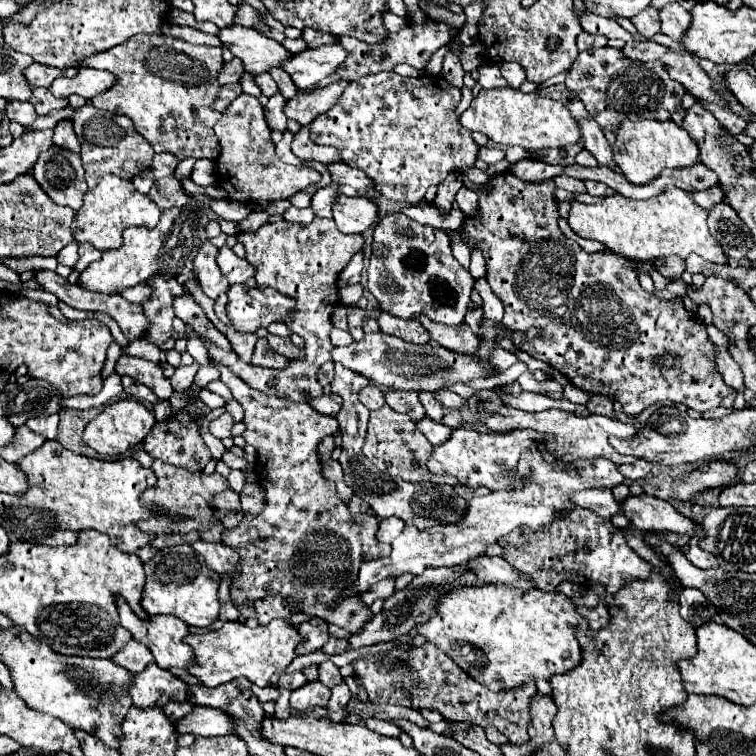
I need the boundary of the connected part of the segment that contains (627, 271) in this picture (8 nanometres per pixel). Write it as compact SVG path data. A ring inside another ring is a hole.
M506 172L506 174L498 174L494 178L490 178L492 182L492 188L486 192L486 194L480 194L480 216L482 220L476 220L476 218L468 218L464 228L458 230L458 234L464 238L464 242L468 246L478 246L486 258L486 280L494 292L494 296L500 298L500 302L504 304L504 320L502 324L506 328L510 328L510 332L514 332L512 336L512 342L514 342L514 348L520 346L520 350L528 352L532 358L536 360L542 360L546 364L550 364L552 368L556 368L558 372L562 372L576 388L588 392L588 394L604 394L604 396L612 396L614 400L618 400L622 404L622 412L626 416L638 416L644 408L648 408L650 404L654 402L674 402L674 404L684 404L696 412L706 412L710 408L716 408L720 406L720 402L730 394L734 392L730 386L724 384L720 372L716 370L716 362L714 362L714 352L716 352L716 346L710 342L708 334L706 334L706 328L704 324L694 316L690 314L684 304L682 304L682 298L676 298L676 300L662 300L654 294L646 294L646 290L642 290L640 282L638 282L638 270L634 266L632 260L628 260L626 256L620 256L616 252L610 252L610 250L602 250L602 252L594 252L594 254L588 254L584 252L574 240L566 238L562 234L562 230L558 228L558 208L556 208L556 198L554 198L554 182L552 180L546 180L546 182L538 182L538 184L528 184L528 182L522 182L518 180L514 174ZM530 328L538 328L540 330L540 336L538 338L526 338L526 332ZM662 356L674 356L674 366L670 368L662 368L660 364L656 364L658 358Z

